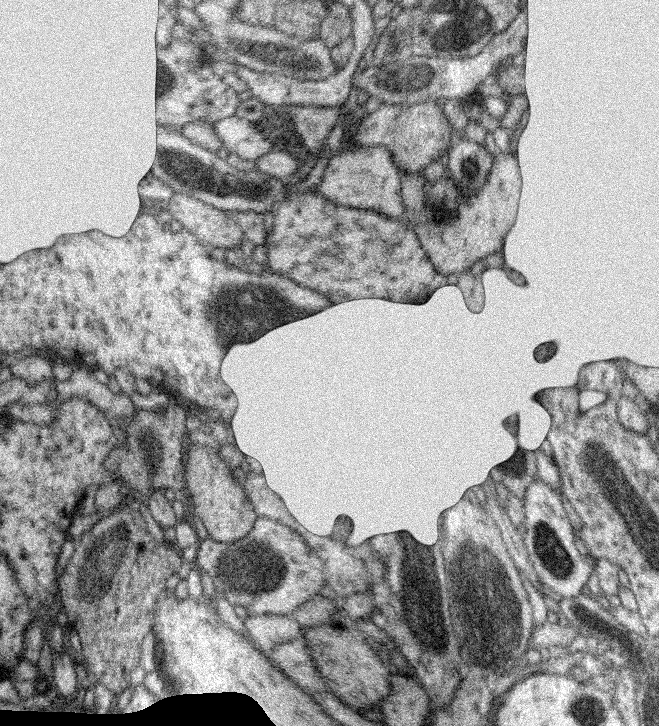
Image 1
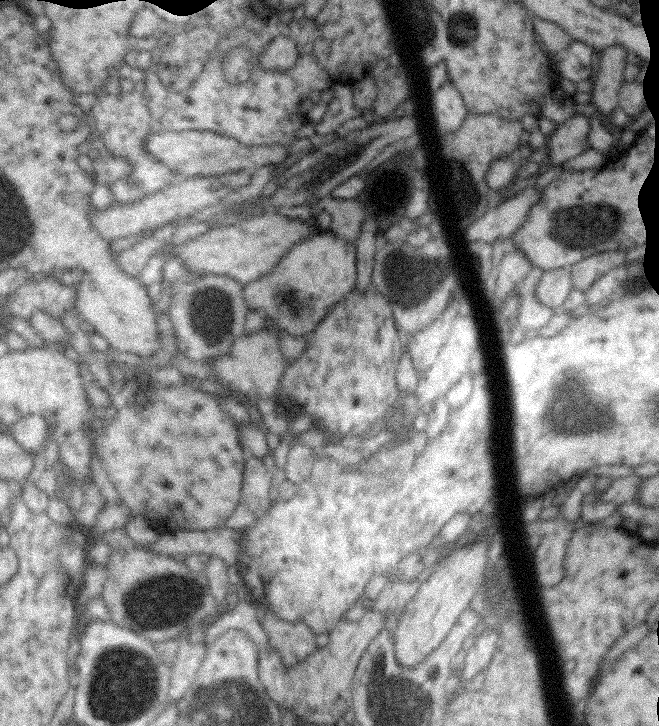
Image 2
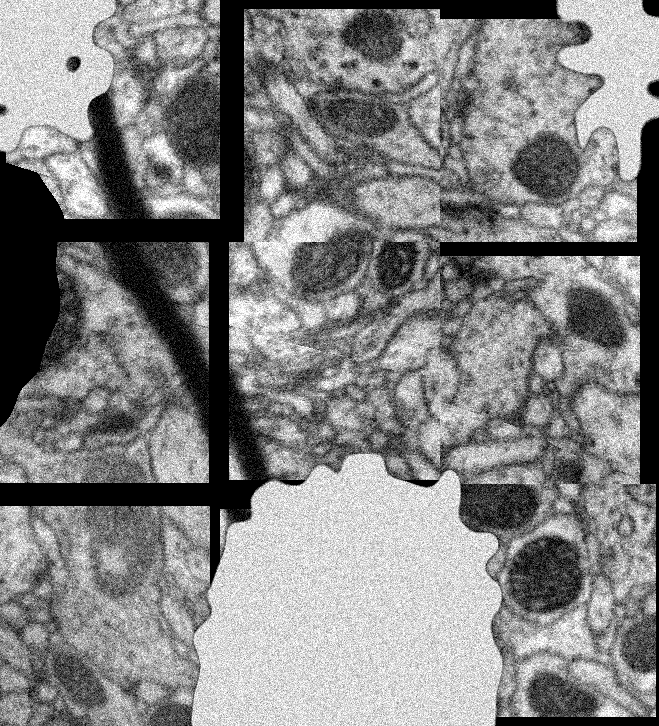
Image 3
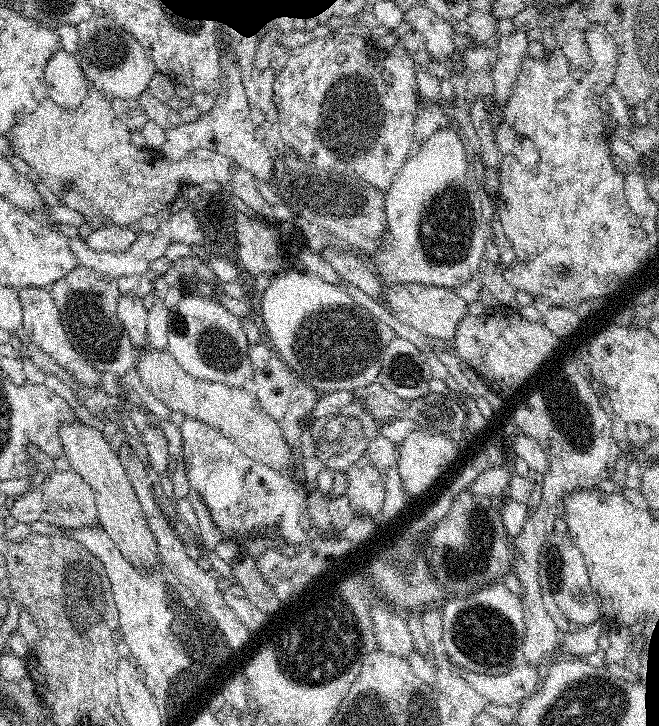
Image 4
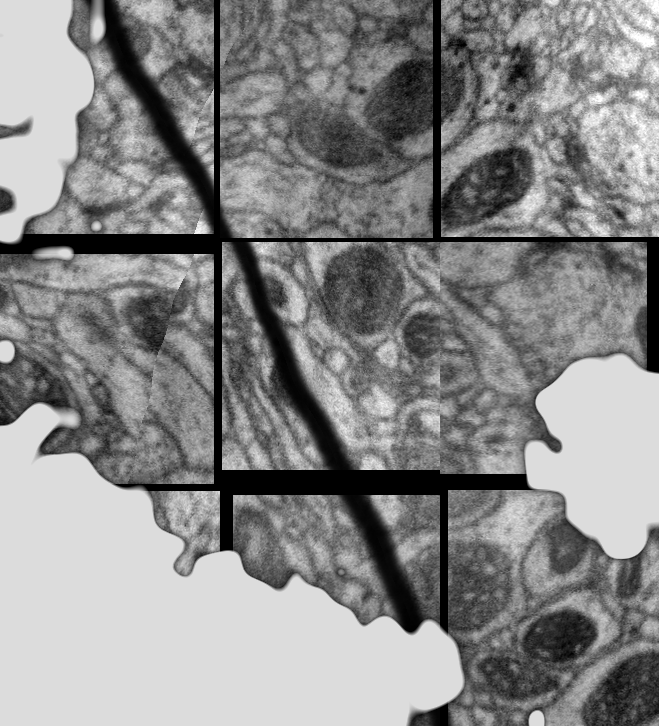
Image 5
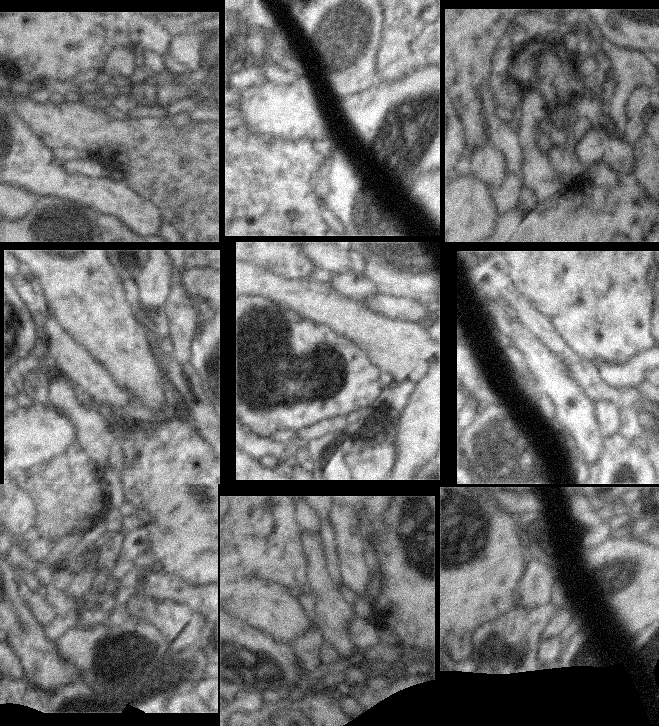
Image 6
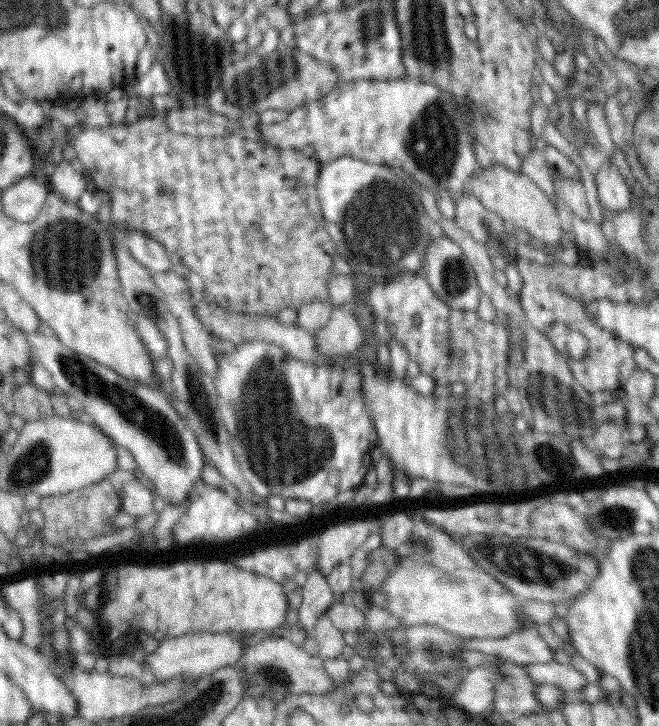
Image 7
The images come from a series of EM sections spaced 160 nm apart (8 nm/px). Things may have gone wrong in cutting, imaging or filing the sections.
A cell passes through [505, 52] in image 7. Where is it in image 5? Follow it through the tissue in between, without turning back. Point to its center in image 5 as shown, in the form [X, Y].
[507, 88]

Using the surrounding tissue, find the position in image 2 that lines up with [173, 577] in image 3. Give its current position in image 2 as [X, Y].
[473, 638]

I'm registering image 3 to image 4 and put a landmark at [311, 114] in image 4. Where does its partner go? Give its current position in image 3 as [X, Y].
[321, 29]

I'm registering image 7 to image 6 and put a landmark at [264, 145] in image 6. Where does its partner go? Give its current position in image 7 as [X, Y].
[248, 178]

